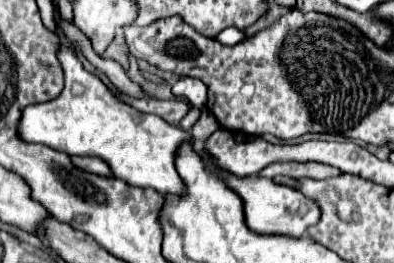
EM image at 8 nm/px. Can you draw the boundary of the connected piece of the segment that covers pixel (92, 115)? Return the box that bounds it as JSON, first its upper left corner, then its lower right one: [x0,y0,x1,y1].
[19,47,189,195]

